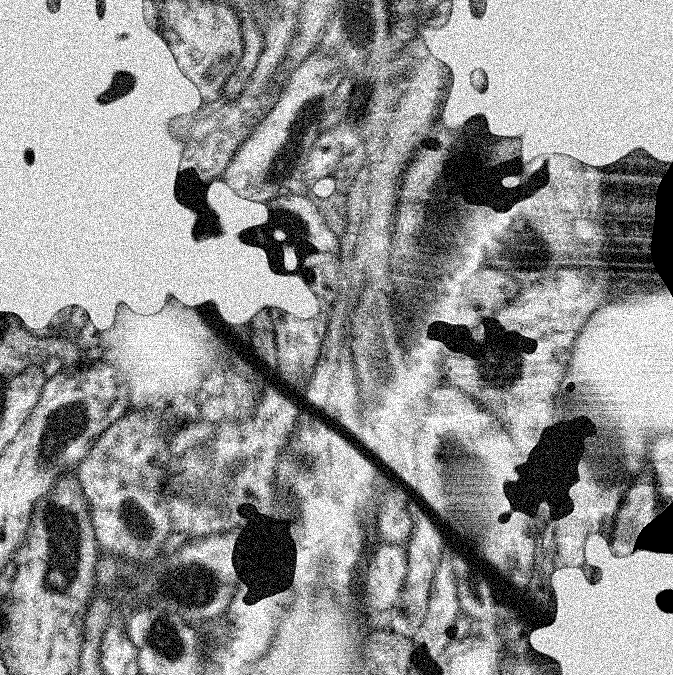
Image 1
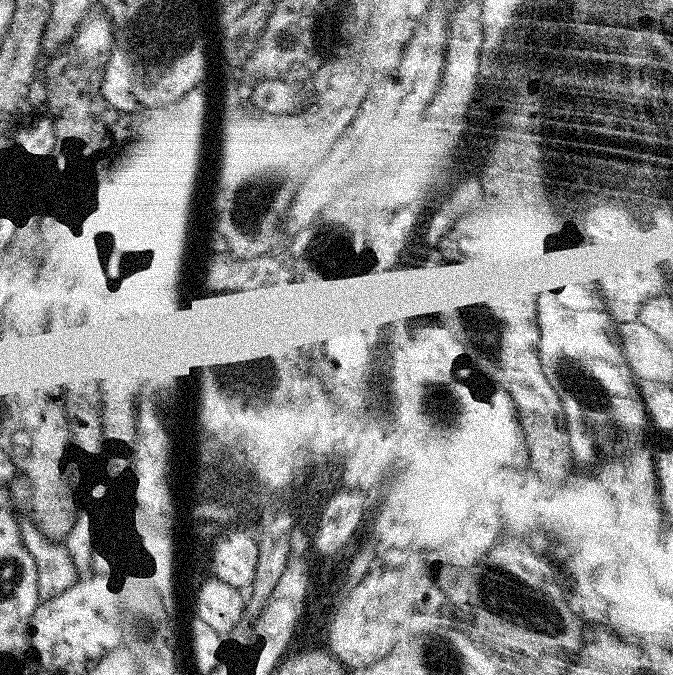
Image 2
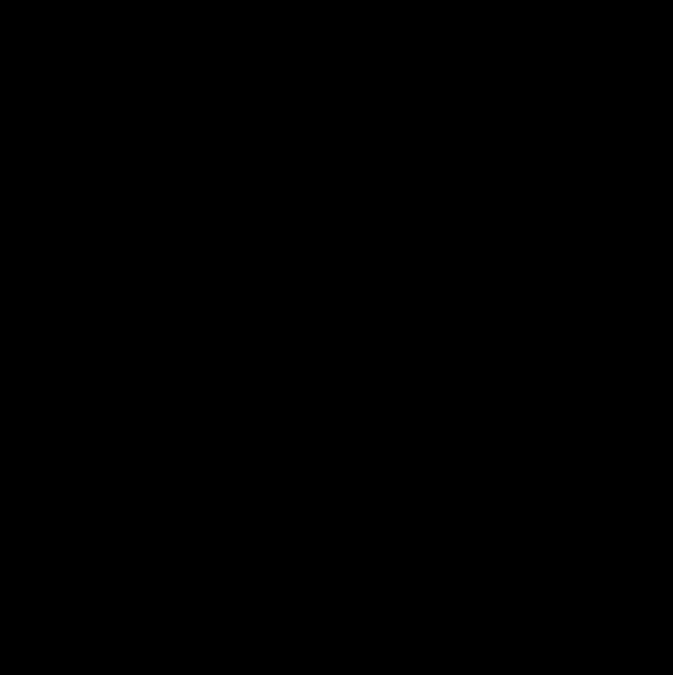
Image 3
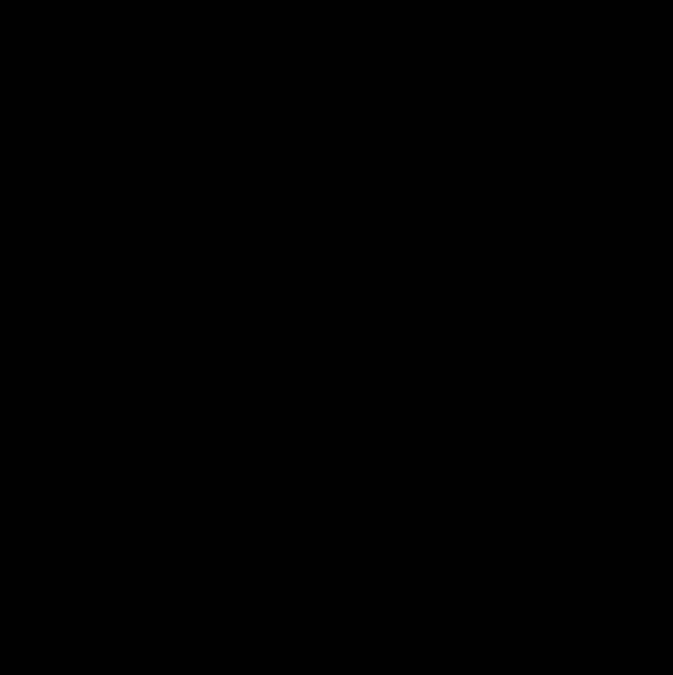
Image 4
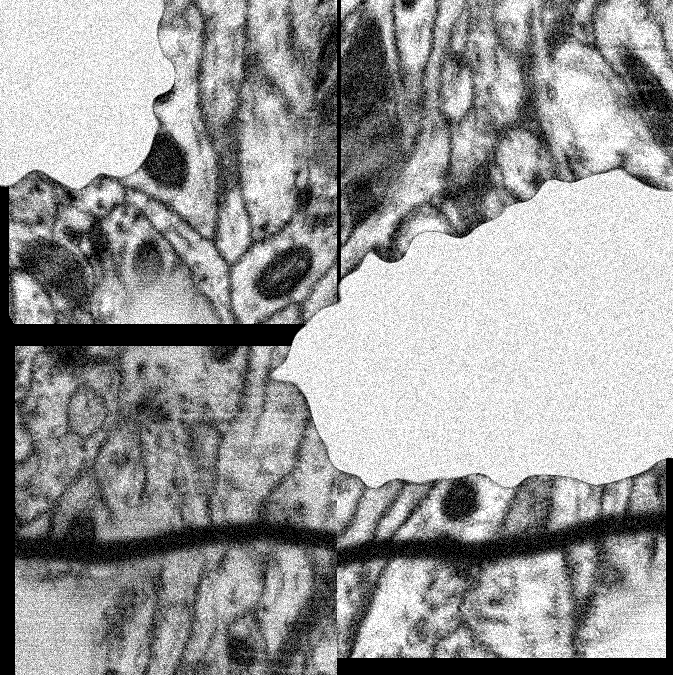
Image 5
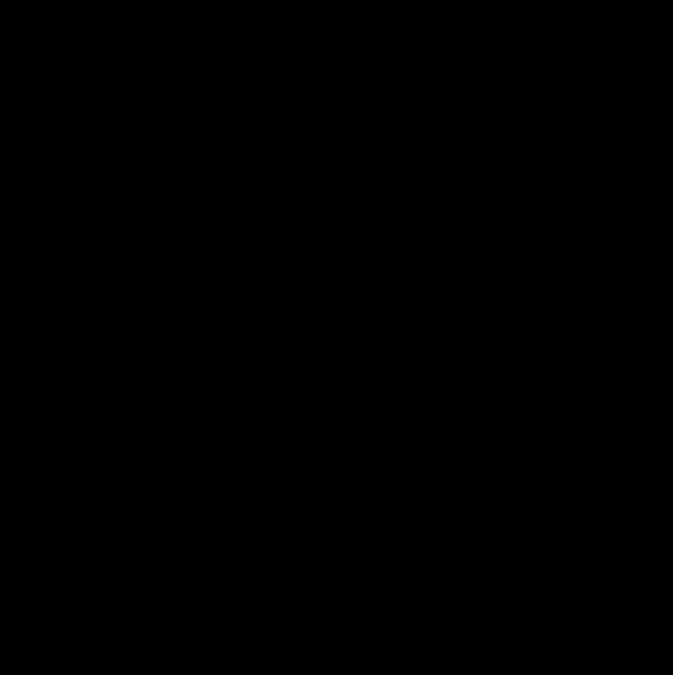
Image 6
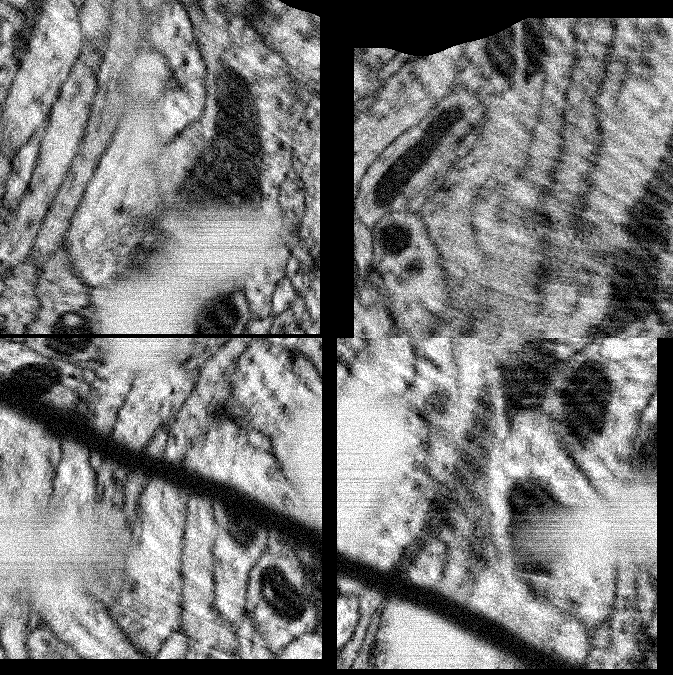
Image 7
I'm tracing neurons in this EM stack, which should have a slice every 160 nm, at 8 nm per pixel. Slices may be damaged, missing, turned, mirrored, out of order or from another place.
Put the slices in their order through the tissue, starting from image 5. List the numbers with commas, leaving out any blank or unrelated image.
5, 2, 7, 1

